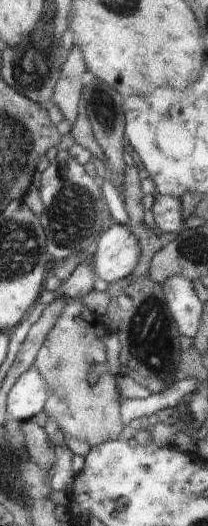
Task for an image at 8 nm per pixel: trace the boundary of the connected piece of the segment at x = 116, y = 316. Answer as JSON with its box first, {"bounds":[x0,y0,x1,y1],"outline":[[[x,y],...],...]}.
{"bounds":[106,273,181,394],"outline":[[[147,273],[141,275],[129,274],[126,278],[117,280],[108,285],[107,293],[110,295],[110,304],[106,313],[111,318],[108,327],[110,333],[115,333],[121,343],[120,362],[124,370],[121,375],[128,375],[139,385],[143,385],[151,394],[164,392],[180,379],[175,377],[181,361],[181,335],[176,321],[170,312],[162,285],[157,283]]]}

